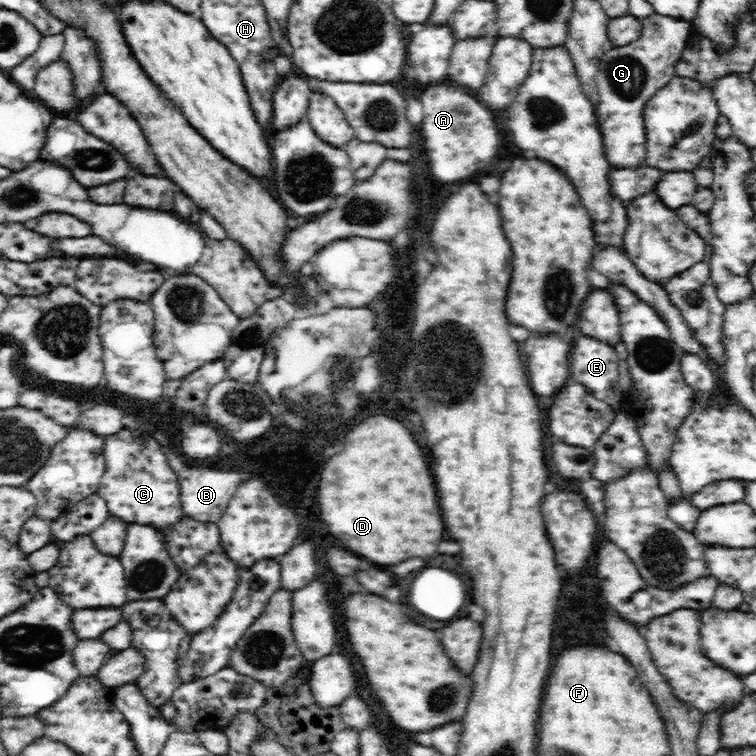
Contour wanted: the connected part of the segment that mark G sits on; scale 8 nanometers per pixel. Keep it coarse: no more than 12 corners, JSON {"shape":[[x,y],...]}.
{"shape":[[652,14],[600,58],[604,156],[644,165],[644,104],[676,78],[694,28]]}

